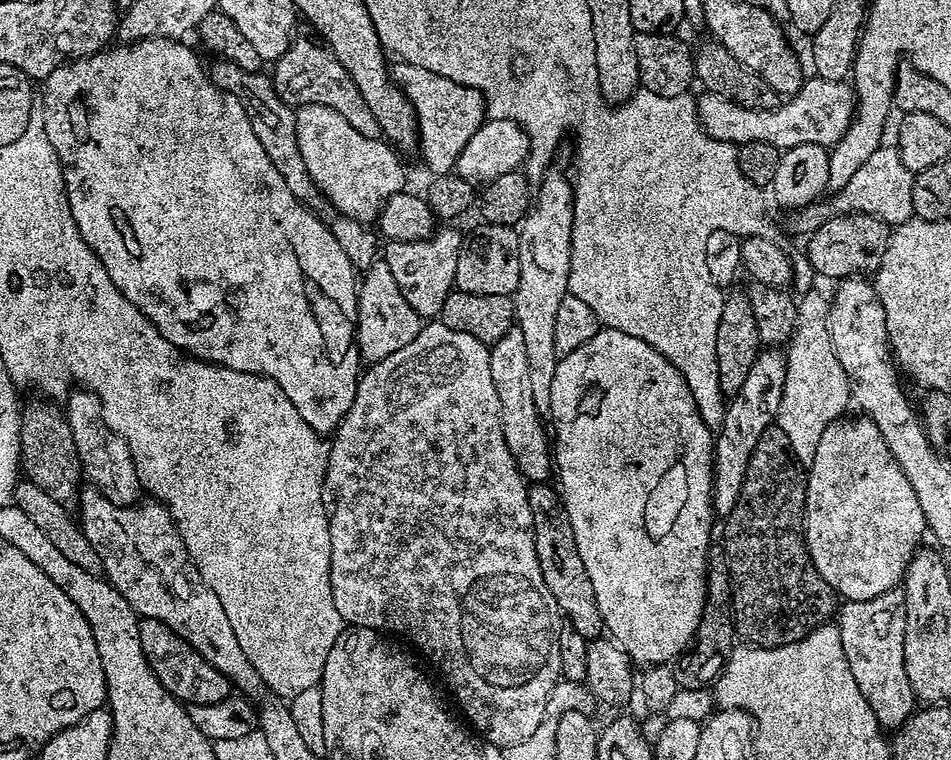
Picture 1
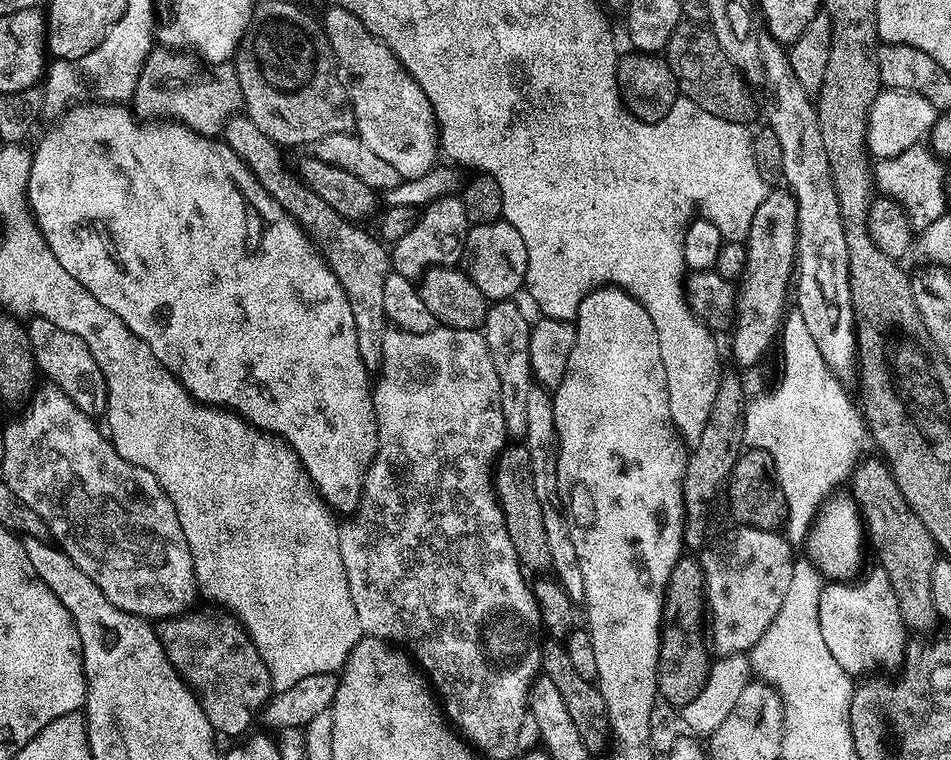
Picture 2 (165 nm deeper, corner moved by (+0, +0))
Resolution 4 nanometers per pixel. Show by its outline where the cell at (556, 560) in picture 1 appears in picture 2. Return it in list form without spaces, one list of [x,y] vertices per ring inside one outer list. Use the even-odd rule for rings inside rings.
[[[507,443],[500,451],[493,465],[493,488],[496,500],[503,510],[510,542],[514,542],[514,550],[521,565],[528,570],[547,569],[550,565],[550,546],[546,546],[546,530],[542,526],[542,508],[539,505],[538,494],[535,493],[533,471],[530,470],[530,454],[523,443]]]

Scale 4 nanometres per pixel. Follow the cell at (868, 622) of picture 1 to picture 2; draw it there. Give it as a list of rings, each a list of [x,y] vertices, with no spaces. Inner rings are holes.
[[[875,566],[857,584],[825,583],[822,598],[818,602],[818,622],[822,626],[822,638],[830,646],[830,654],[838,658],[841,666],[850,674],[866,674],[875,664],[895,669],[904,661],[910,640],[909,629],[904,623],[894,586],[882,566]]]

